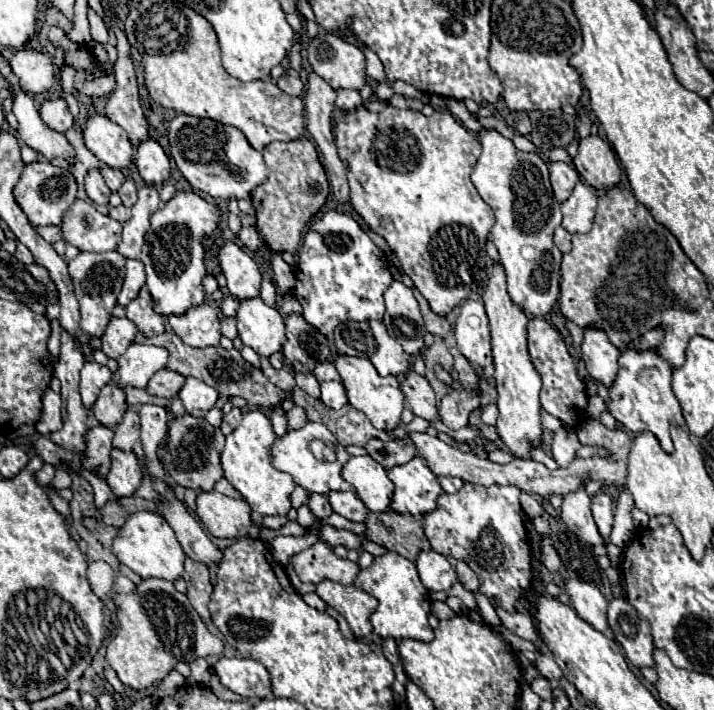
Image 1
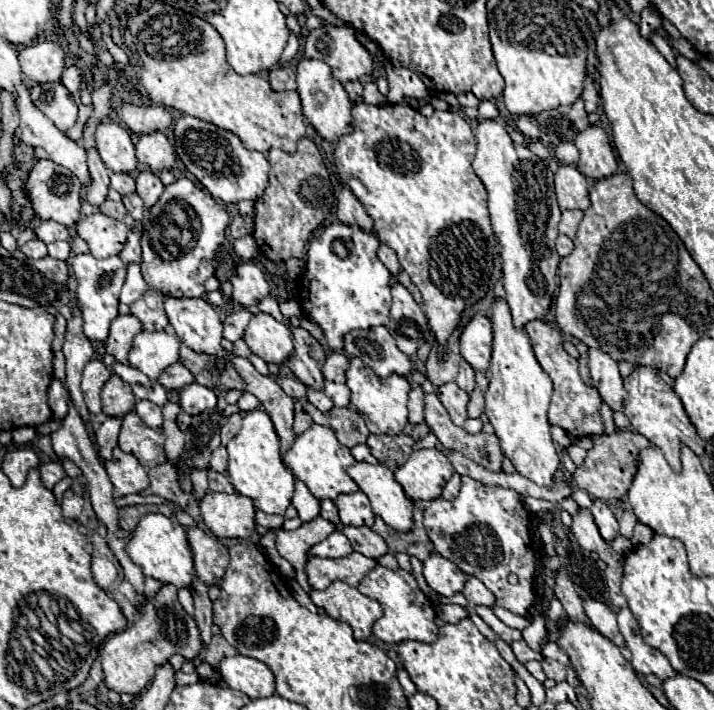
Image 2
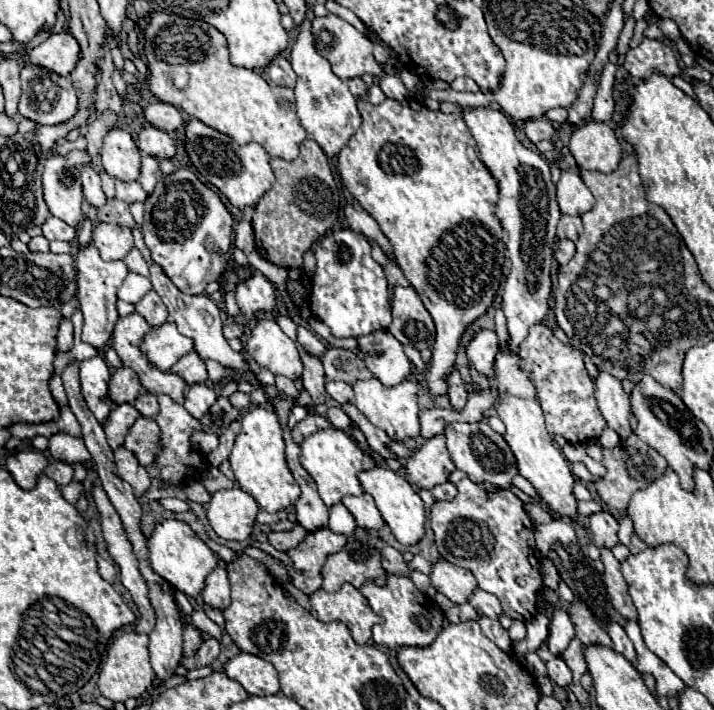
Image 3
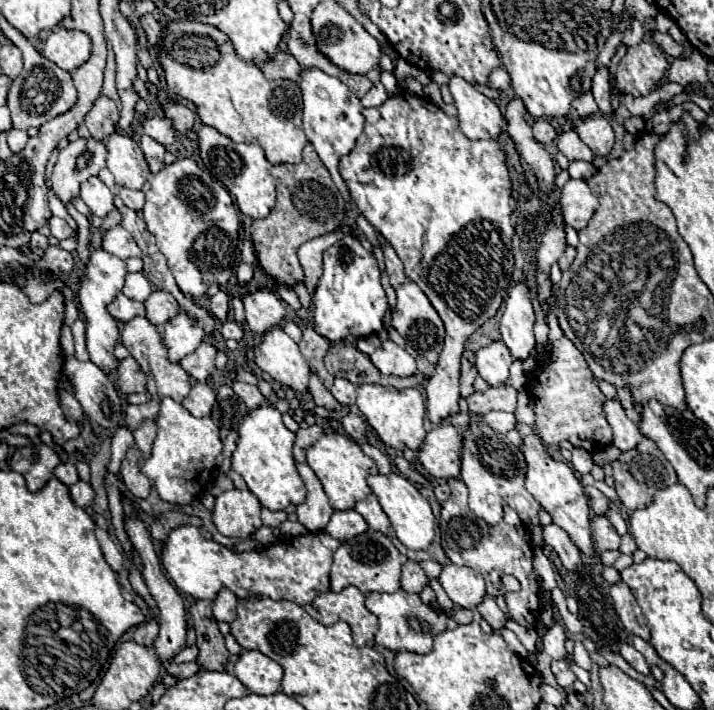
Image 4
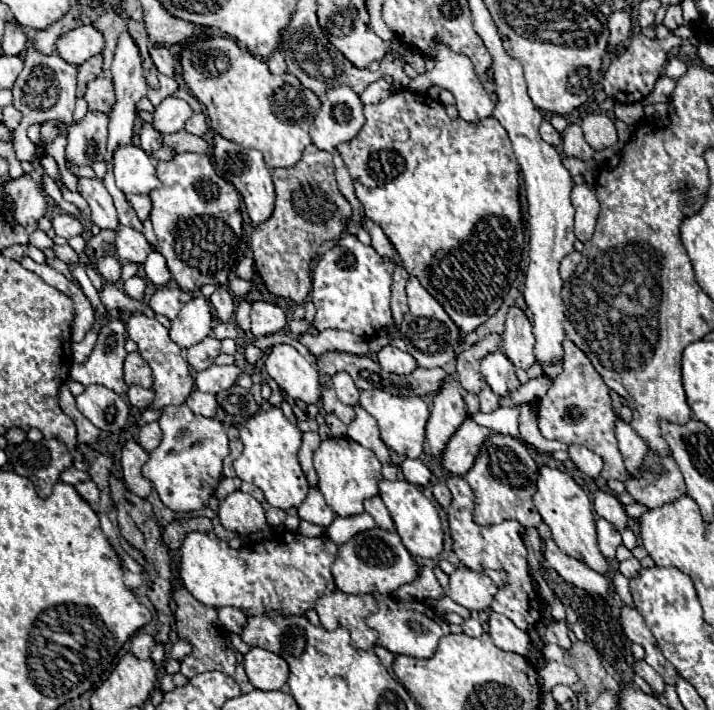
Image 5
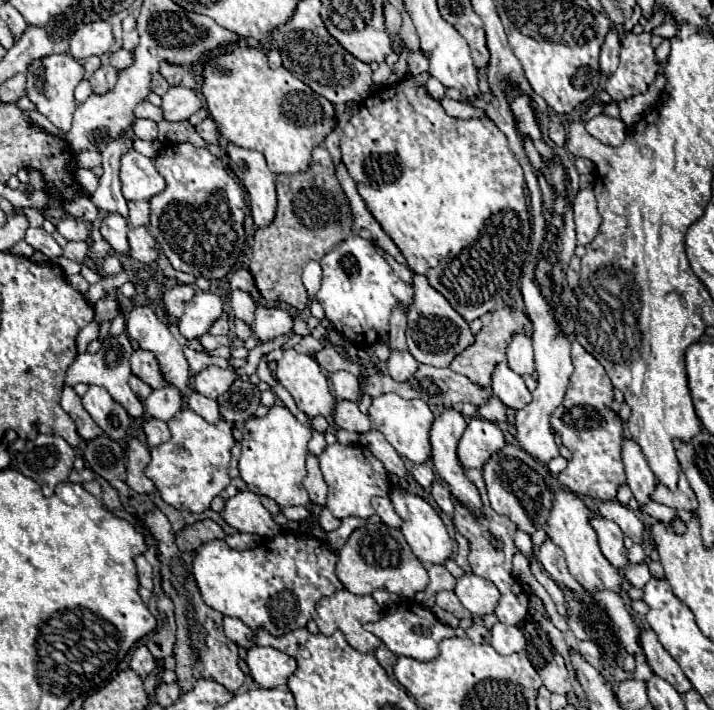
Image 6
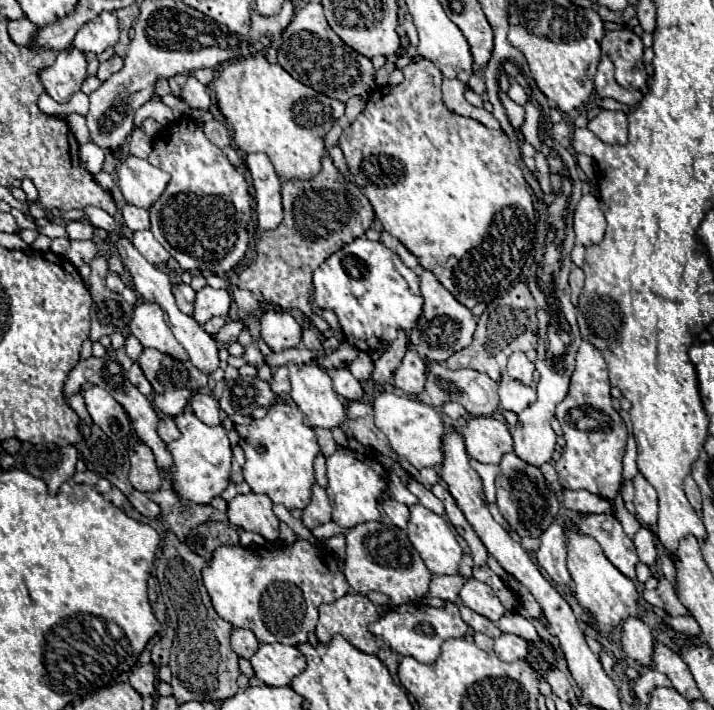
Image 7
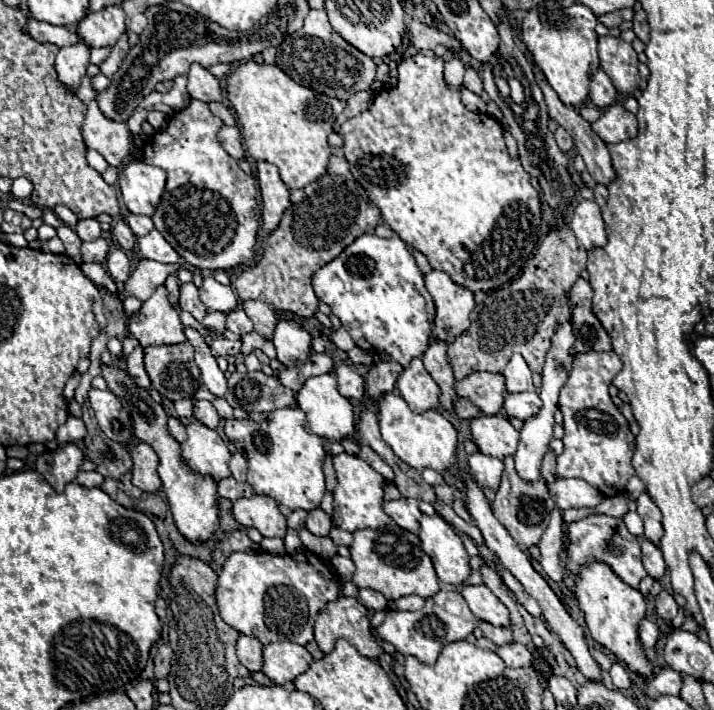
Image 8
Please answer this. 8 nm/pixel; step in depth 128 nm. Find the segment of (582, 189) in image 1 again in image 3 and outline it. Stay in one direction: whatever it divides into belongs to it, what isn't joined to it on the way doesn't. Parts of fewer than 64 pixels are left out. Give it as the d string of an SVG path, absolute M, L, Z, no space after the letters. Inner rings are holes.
M564 214L560 218L560 222L558 222L558 238L568 238L568 240L576 242L578 236L580 236L580 232L582 232L582 220L580 220L580 216L568 216L568 214Z

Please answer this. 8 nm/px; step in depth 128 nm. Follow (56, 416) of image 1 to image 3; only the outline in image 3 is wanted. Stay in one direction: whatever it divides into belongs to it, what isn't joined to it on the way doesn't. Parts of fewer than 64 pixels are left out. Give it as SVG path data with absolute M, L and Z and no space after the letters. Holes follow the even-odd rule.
M52 376L52 380L50 380L50 390L52 390L52 396L54 396L54 400L60 404L60 406L66 406L68 404L68 400L66 400L66 392L64 392L64 386L62 386L62 380L60 380L60 376Z

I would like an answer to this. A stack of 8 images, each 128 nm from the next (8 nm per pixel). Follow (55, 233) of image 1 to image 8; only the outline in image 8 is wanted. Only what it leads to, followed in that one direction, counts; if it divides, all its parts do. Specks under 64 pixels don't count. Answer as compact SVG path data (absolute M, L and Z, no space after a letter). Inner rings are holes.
M78 220L76 224L76 234L80 240L96 240L100 238L100 224L96 220Z

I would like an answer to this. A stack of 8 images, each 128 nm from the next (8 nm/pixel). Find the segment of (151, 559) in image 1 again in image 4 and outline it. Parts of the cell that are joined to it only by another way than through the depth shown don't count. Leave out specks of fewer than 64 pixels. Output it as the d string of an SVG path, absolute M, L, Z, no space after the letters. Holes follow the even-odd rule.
M194 526L174 528L162 546L162 566L180 592L196 600L214 600L222 586L230 588L238 598L268 596L274 600L292 600L300 606L310 604L318 594L330 590L328 572L332 554L340 542L328 532L308 532L296 538L284 538L268 548L254 552L230 552L214 540L204 540Z

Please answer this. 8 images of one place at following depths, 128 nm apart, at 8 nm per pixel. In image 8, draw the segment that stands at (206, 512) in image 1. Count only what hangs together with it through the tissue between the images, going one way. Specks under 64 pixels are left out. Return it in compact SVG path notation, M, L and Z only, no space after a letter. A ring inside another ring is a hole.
M250 496L238 498L232 504L232 516L242 526L256 528L262 536L278 536L284 538L286 534L286 518L280 514L276 502L268 496Z

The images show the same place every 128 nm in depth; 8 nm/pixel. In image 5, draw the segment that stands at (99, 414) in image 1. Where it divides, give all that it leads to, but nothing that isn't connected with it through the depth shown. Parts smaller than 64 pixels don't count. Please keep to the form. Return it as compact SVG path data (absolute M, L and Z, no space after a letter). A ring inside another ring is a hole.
M138 352L128 354L124 360L124 382L128 386L136 384L142 388L152 388L152 370Z

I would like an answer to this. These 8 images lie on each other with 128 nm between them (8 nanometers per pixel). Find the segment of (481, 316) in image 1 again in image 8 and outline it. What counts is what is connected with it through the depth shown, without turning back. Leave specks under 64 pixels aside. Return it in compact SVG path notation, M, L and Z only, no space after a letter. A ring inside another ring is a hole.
M506 392L504 408L506 408L508 416L528 420L530 416L534 416L540 410L540 396L536 392L518 392L518 394Z

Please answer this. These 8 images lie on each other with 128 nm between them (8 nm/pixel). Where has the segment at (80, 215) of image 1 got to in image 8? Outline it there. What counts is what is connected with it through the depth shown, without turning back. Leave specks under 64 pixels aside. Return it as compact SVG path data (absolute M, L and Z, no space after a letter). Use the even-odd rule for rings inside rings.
M152 230L146 236L140 236L136 240L136 246L140 256L146 260L164 262L164 264L176 264L180 260L180 256L174 252L174 248L164 240L164 236L158 230Z

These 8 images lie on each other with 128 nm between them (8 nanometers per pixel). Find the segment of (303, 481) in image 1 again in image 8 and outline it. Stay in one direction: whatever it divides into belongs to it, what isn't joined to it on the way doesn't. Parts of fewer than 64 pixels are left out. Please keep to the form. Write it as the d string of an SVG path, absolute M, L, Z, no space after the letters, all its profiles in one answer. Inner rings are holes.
M346 452L334 456L334 468L338 476L338 484L334 488L334 520L340 528L354 532L362 528L380 528L390 522L390 516L382 510L382 492L384 478L370 464L366 464L360 456L350 456Z

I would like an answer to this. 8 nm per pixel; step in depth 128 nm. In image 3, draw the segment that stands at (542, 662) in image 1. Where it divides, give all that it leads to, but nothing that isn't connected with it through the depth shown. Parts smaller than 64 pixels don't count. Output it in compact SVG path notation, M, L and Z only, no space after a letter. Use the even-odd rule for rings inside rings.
M552 658L550 662L546 662L546 666L548 666L548 676L558 686L568 686L572 682L572 672L562 658Z

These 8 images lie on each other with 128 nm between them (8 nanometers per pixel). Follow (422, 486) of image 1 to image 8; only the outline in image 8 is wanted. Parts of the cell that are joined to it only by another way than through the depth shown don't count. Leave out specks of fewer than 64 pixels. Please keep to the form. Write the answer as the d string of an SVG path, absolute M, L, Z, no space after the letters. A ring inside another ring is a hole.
M500 414L472 418L470 436L482 454L498 460L514 454L518 446L518 432L512 428L508 418L502 418Z

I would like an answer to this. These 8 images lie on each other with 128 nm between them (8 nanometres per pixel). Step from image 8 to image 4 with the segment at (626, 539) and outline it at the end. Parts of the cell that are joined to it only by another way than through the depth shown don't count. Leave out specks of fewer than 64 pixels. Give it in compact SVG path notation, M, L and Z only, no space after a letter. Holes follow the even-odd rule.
M604 516L592 518L592 536L594 536L596 552L618 550L620 546L620 534L614 530L614 526Z

